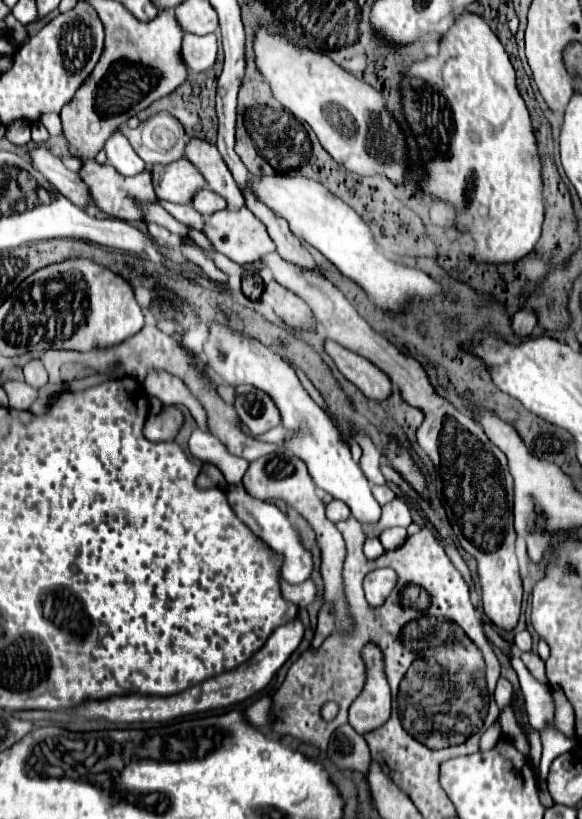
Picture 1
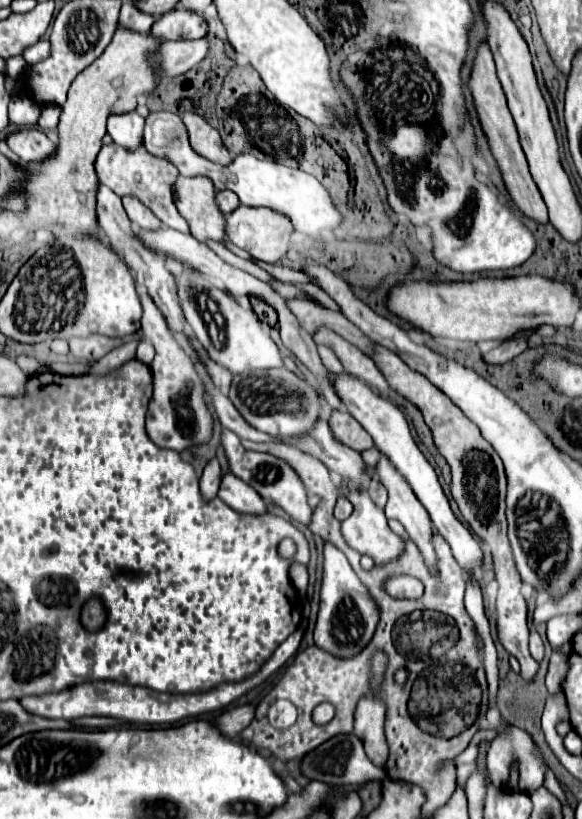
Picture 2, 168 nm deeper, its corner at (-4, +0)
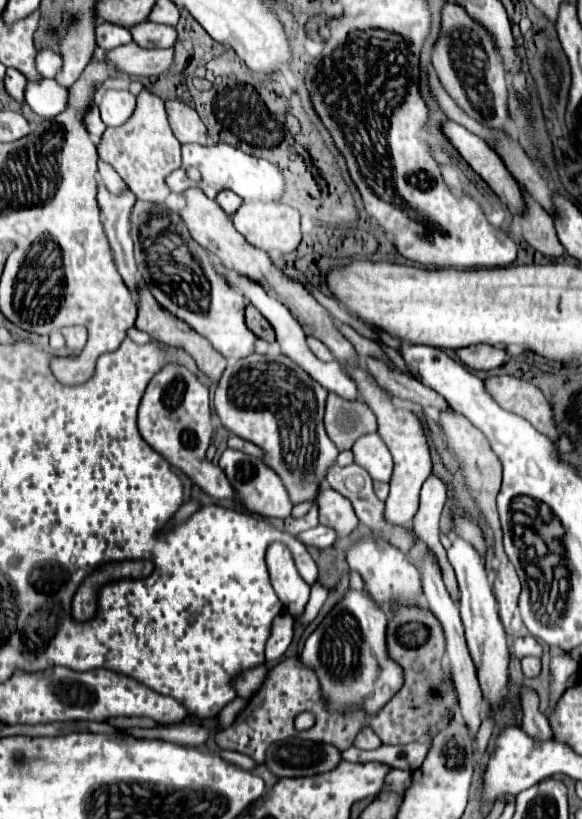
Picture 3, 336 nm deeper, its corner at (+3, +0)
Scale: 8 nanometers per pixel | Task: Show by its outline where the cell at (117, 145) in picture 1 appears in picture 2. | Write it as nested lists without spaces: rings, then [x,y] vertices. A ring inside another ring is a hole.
[[[137,111],[123,113],[123,115],[111,115],[107,121],[107,133],[111,135],[113,143],[117,143],[125,151],[133,153],[141,145],[143,123],[145,123],[145,119],[139,117]]]

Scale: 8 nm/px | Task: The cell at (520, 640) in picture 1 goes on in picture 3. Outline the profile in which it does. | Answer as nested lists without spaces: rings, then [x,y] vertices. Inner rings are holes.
[[[524,657],[522,659],[522,671],[524,671],[524,675],[528,679],[538,677],[540,675],[540,669],[542,669],[542,665],[540,665],[540,659],[538,657]]]

